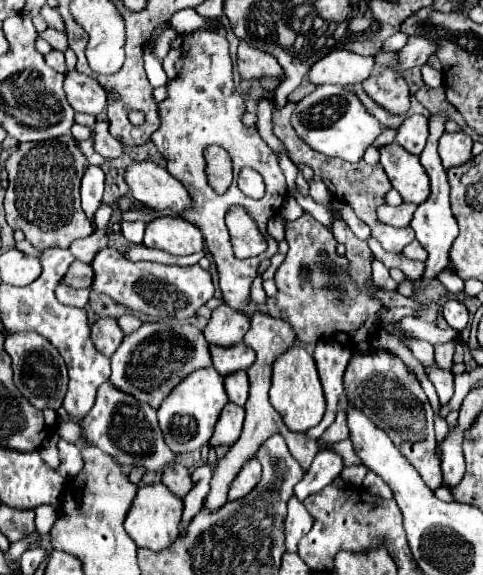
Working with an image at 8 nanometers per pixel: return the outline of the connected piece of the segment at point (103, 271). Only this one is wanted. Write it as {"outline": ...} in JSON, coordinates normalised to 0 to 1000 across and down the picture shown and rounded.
{"outline":[[[217,430],[197,443],[193,468],[197,468],[197,489],[193,489],[197,506],[230,513],[242,527],[255,527],[271,541],[292,541],[342,558],[354,555],[387,558],[441,517],[437,478],[412,461],[371,464],[304,454],[271,457],[242,433]]]}

